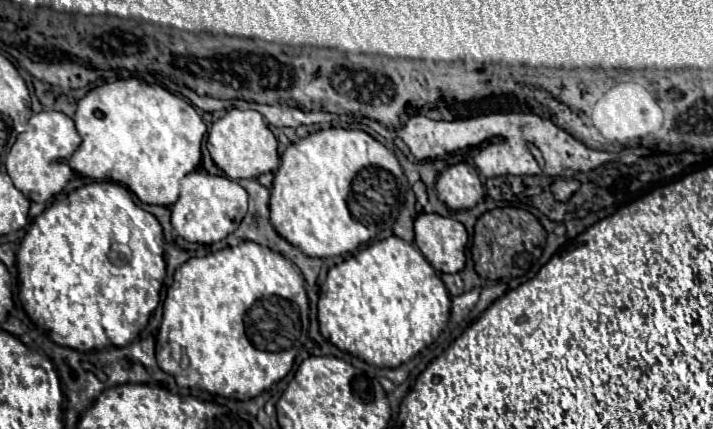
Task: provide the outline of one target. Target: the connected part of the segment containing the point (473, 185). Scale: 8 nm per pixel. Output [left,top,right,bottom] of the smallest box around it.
[436,162,484,210]

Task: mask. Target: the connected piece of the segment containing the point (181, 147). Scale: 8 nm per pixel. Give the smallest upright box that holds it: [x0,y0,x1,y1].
[70,77,206,206]

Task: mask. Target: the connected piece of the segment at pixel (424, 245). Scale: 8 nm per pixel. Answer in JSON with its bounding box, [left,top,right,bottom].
[414,214,468,272]

